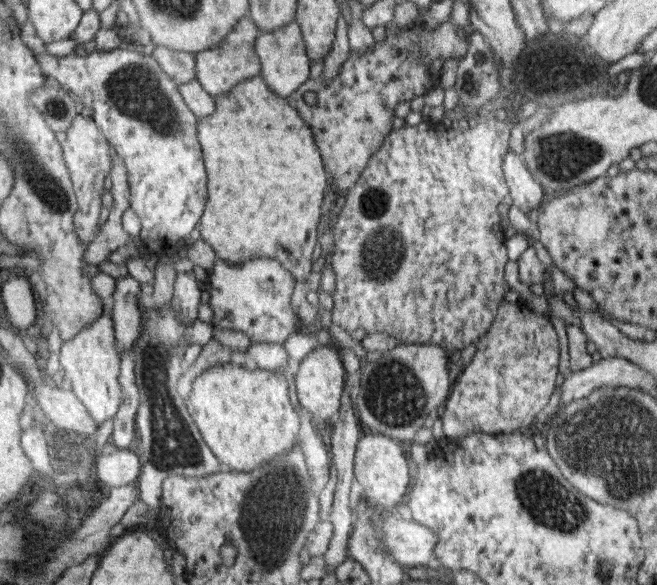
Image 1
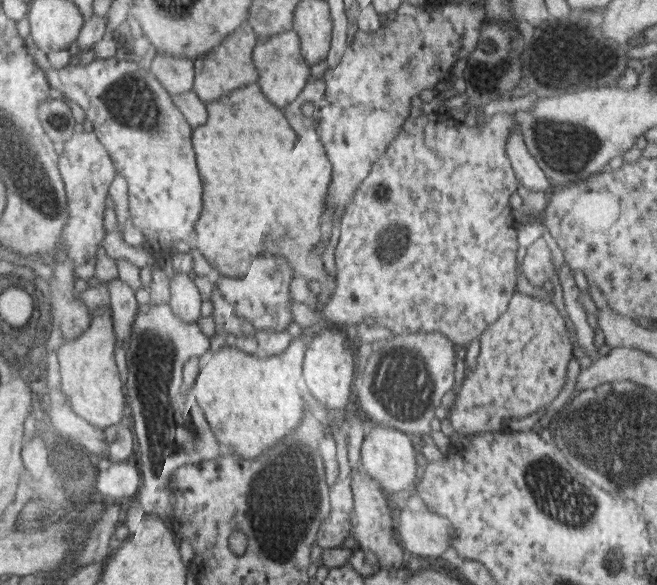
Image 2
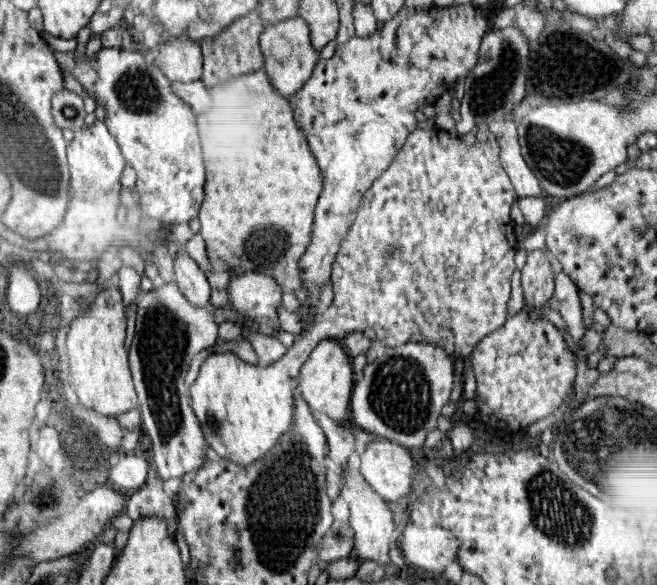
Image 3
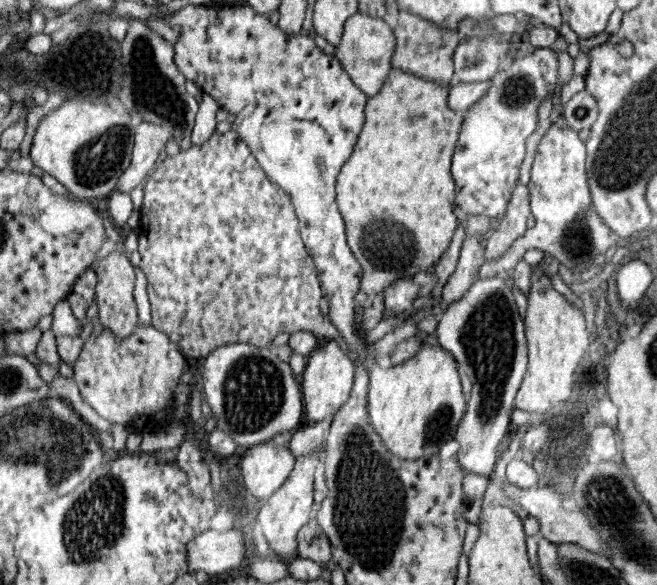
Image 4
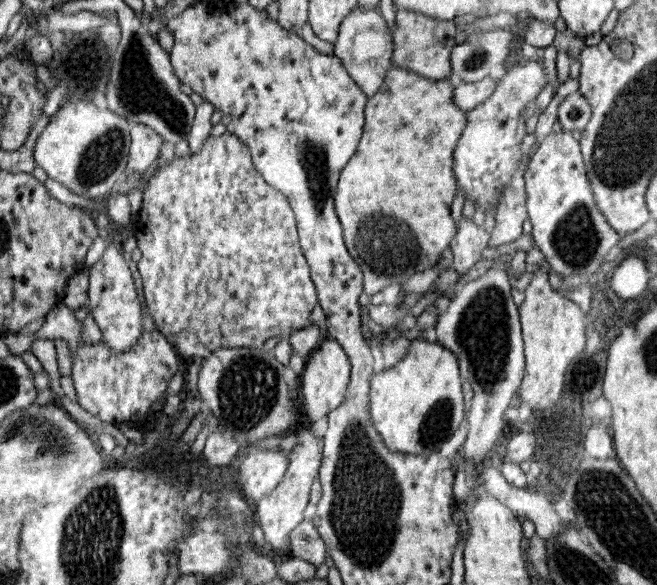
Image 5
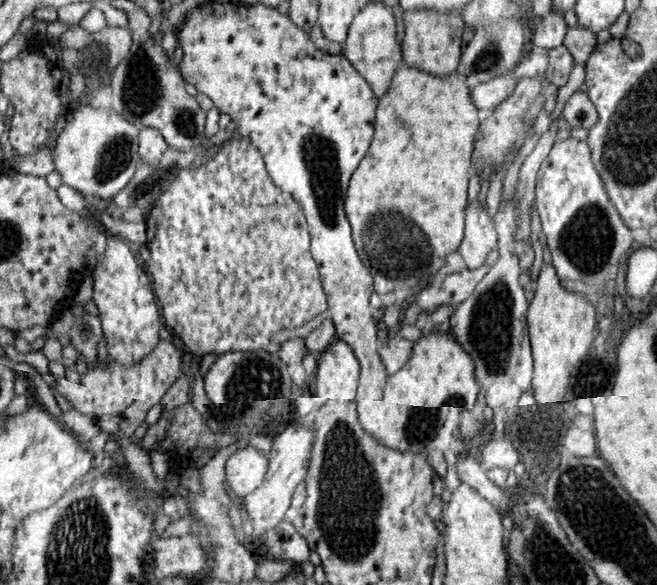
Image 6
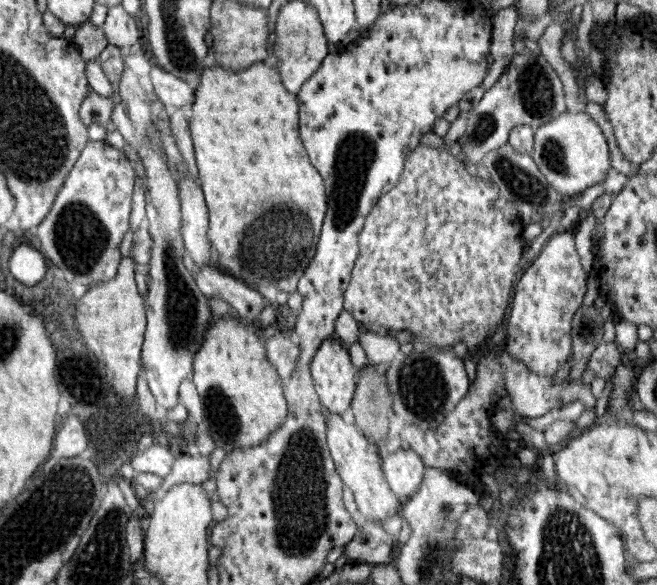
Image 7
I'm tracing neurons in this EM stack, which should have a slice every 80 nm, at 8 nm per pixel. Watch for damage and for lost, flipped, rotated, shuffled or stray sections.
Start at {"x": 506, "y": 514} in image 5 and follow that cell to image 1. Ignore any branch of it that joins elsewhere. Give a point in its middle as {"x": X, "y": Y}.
{"x": 133, "y": 581}

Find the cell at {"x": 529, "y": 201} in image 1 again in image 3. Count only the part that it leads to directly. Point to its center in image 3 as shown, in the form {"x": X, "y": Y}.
{"x": 524, "y": 182}

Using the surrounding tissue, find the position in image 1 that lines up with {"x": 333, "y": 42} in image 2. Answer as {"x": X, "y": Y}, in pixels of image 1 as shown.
{"x": 338, "y": 31}

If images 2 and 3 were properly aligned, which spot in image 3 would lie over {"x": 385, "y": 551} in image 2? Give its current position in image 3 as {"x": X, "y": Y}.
{"x": 380, "y": 562}

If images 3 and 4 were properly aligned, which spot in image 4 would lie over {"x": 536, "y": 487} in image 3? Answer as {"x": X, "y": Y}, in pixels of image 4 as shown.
{"x": 120, "y": 487}

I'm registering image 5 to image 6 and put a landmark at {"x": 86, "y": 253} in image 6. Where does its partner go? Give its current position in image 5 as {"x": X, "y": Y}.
{"x": 74, "y": 252}

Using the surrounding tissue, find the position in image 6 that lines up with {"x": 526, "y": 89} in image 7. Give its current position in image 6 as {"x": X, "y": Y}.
{"x": 142, "y": 90}

